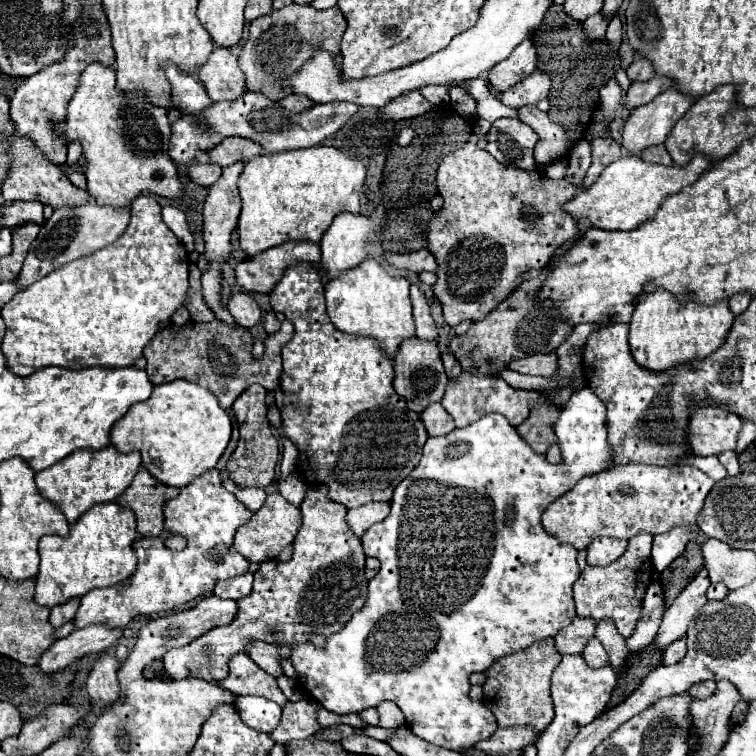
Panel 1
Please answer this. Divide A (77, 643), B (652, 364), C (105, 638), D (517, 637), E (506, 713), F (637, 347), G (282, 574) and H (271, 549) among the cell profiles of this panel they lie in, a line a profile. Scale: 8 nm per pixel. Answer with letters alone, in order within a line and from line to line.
A C
B F
D
E
G
H

